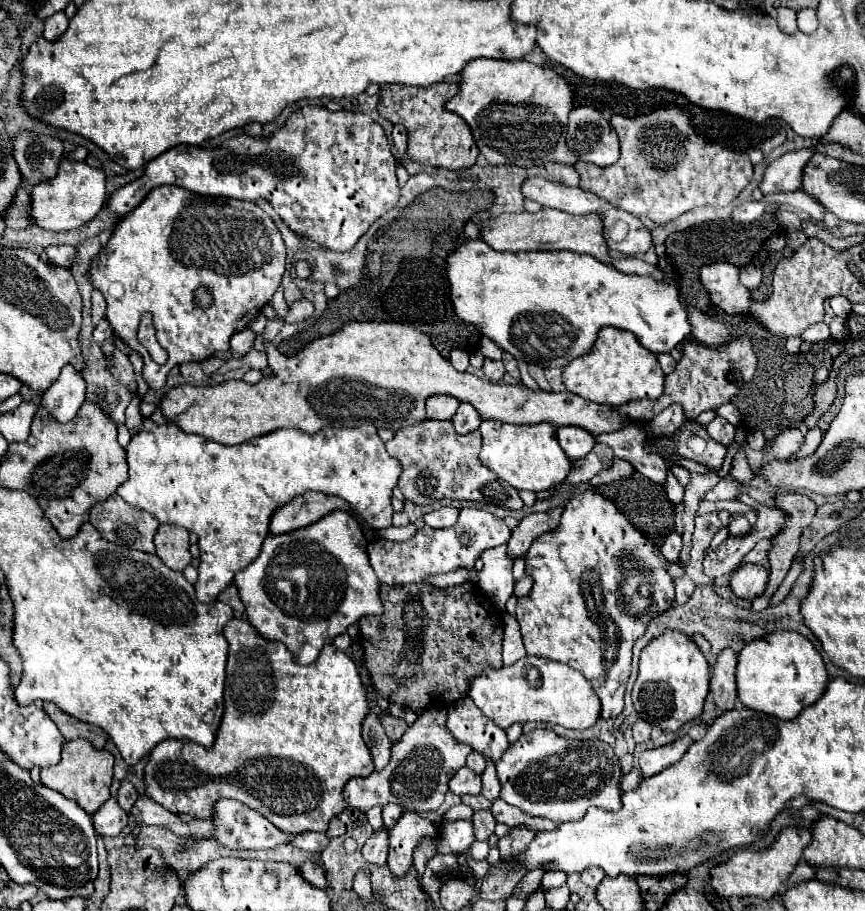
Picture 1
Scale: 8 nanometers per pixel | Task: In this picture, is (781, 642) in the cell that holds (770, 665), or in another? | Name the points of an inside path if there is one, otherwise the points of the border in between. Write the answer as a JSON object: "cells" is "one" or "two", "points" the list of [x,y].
{"cells":"one","points":[[769,660]]}

